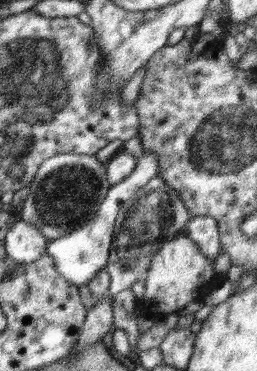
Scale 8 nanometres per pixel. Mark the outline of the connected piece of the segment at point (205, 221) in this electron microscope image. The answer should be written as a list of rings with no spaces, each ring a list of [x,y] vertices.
[[[194,216],[183,228],[182,233],[196,242],[204,256],[214,258],[219,255],[219,226],[211,216]]]

